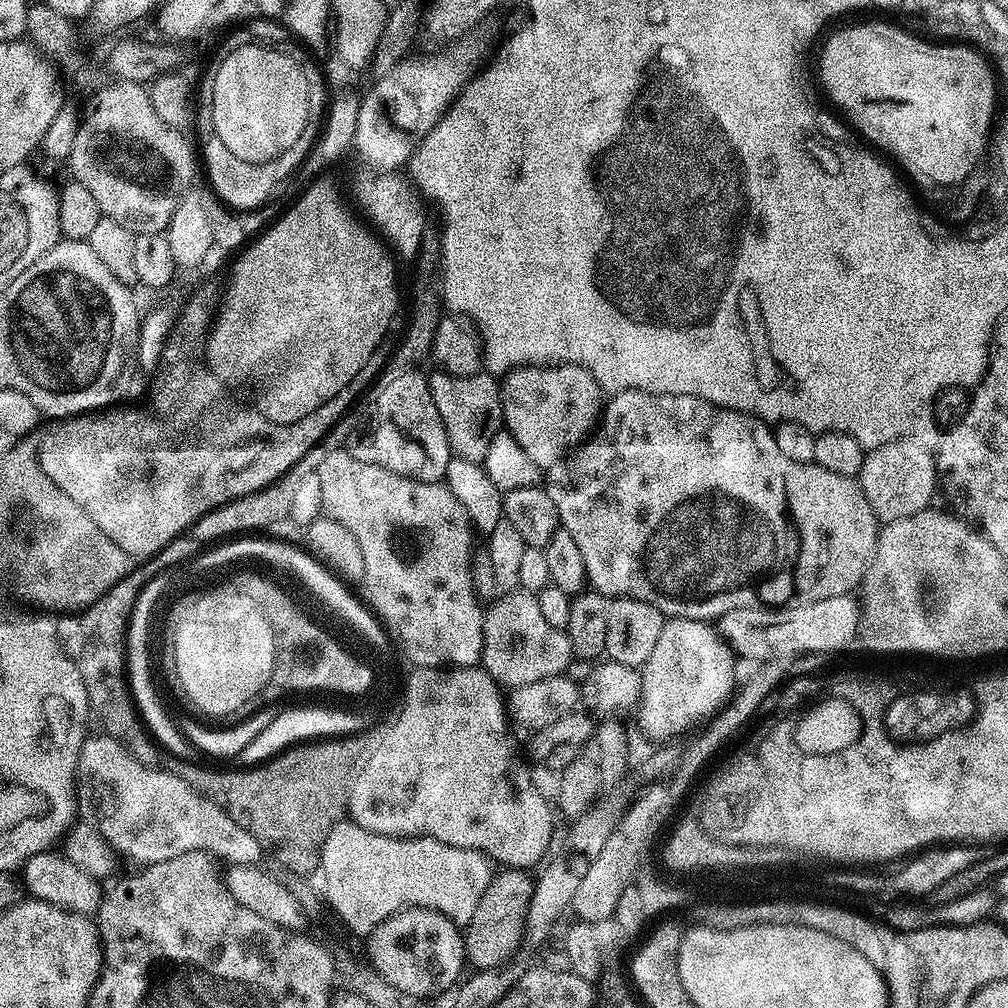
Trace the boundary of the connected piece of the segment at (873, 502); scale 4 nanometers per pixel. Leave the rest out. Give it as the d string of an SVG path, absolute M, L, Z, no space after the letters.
M905 438L903 440L891 440L882 446L871 449L865 455L860 475L858 477L862 494L866 494L866 502L870 502L870 510L874 510L877 521L881 525L890 522L898 522L898 518L910 518L919 512L929 511L932 495L936 492L936 476L938 469L936 467L935 455L924 444L919 444L919 439Z

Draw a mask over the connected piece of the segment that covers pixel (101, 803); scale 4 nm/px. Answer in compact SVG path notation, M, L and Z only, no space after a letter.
M94 734L85 739L79 764L79 773L90 778L93 783L86 808L98 818L100 835L107 838L117 853L124 853L138 861L138 864L147 865L196 851L210 851L214 856L225 857L227 863L234 866L259 865L262 862L260 860L264 849L256 838L249 831L243 830L213 800L193 788L183 775L178 776L162 770L163 768L138 763L123 745L103 734Z

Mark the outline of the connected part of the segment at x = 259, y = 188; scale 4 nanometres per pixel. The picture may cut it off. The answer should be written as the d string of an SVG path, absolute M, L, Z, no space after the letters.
M310 122L302 130L298 142L290 146L290 150L278 154L278 158L270 162L255 164L238 158L238 154L230 154L230 149L226 147L226 142L222 142L222 138L209 135L209 140L204 144L204 156L202 152L202 168L203 171L204 168L208 171L207 183L220 200L233 210L262 208L272 200L271 196L275 194L276 187L307 158L308 151L313 151L317 137L318 128L316 130L315 123Z

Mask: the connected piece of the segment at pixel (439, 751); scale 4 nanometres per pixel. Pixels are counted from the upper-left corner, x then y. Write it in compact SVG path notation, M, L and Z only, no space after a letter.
M455 666L445 670L443 667L422 668L413 667L408 673L408 688L404 695L404 707L399 709L396 725L384 733L382 746L374 750L370 762L362 766L362 774L354 778L354 786L350 790L347 815L351 823L358 825L366 832L373 832L378 836L399 836L411 838L413 836L434 836L443 844L452 844L456 848L471 848L479 850L487 857L502 862L505 867L521 870L531 869L530 866L538 863L547 852L552 840L552 812L545 798L536 794L532 788L532 778L529 770L522 766L517 768L514 762L514 748L508 730L508 718L502 694L496 681L490 679L482 668L458 668Z

